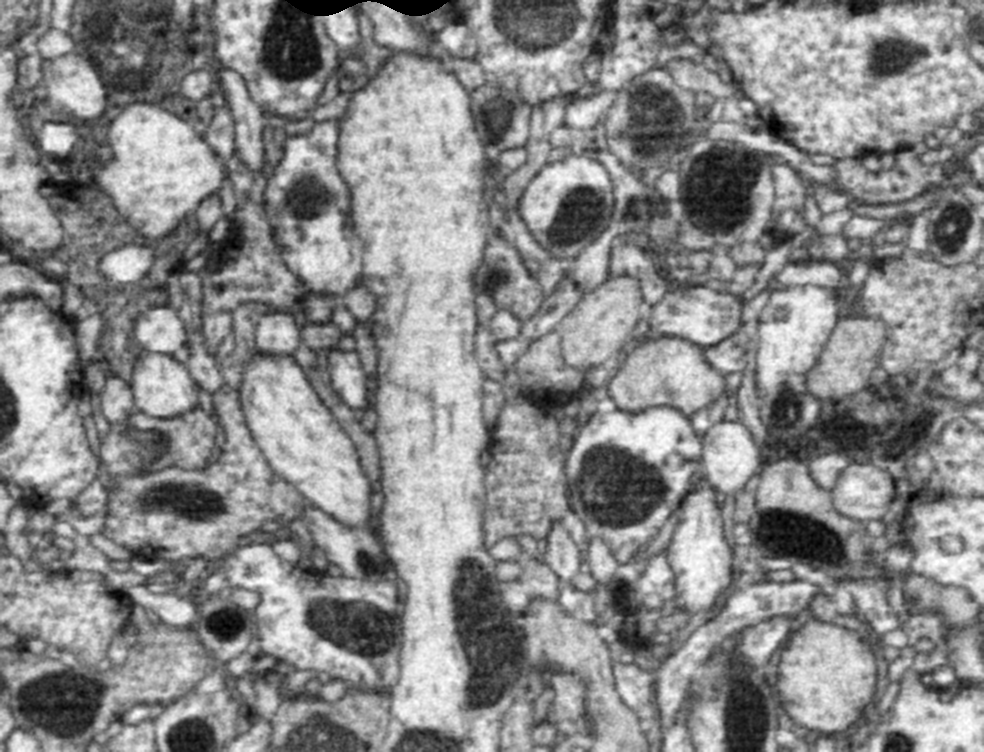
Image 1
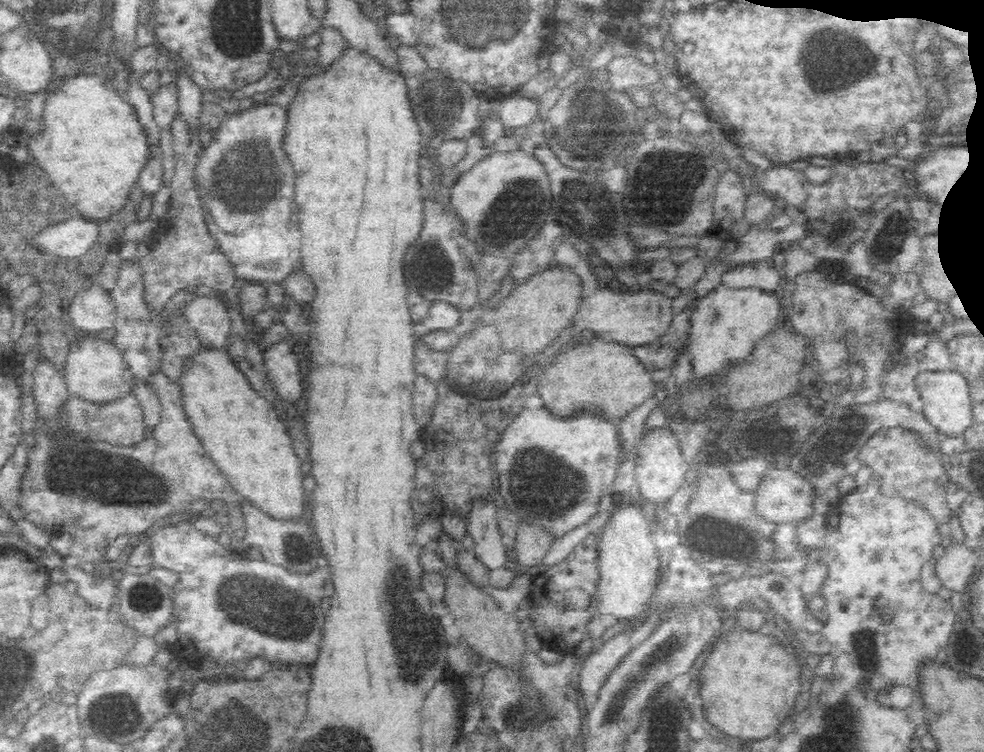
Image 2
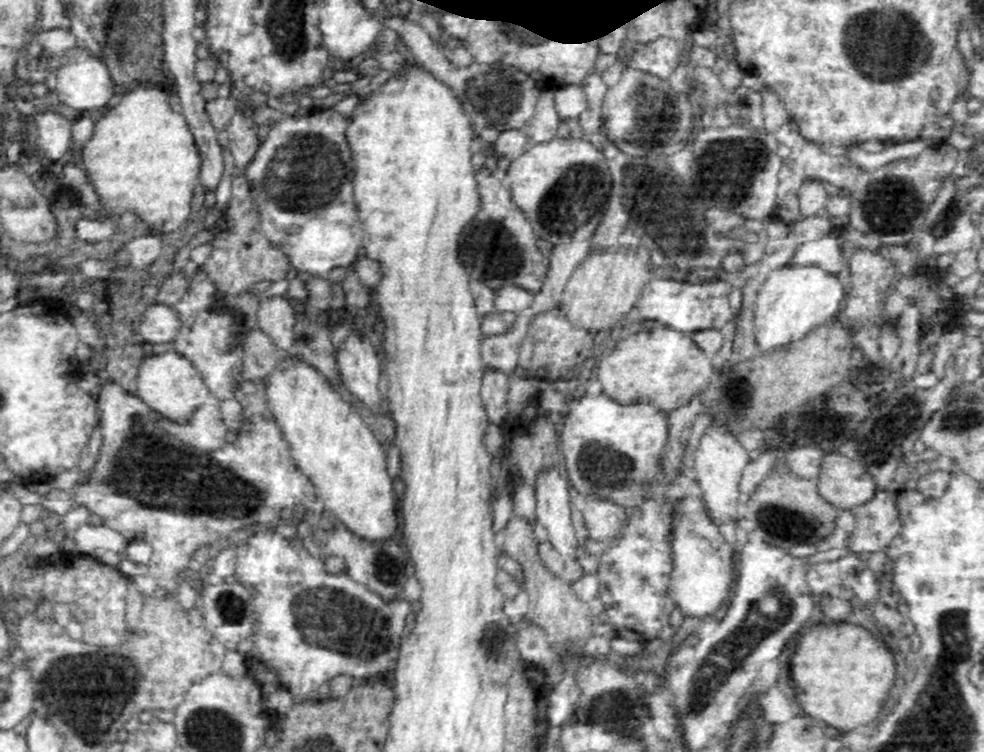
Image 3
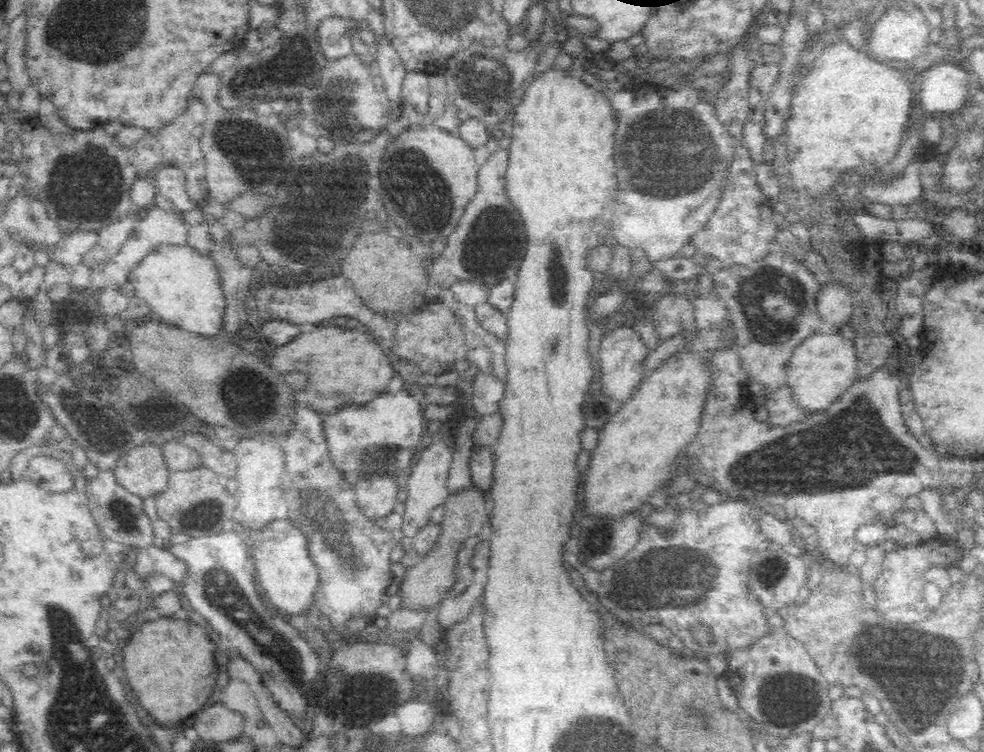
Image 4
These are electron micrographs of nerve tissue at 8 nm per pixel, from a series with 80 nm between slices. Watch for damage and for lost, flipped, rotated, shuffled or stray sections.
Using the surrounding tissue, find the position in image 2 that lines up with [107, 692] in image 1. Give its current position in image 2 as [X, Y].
[27, 665]

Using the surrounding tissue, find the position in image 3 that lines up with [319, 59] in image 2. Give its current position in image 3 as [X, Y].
[371, 65]

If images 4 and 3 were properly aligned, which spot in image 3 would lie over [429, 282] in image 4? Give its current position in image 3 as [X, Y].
[562, 288]

